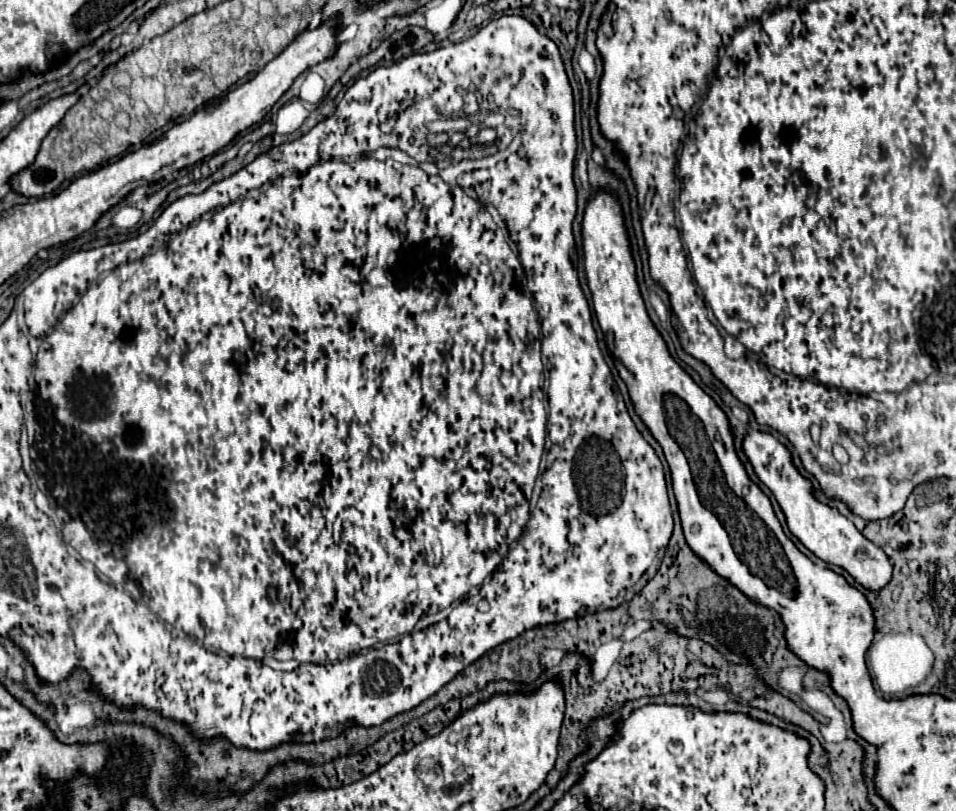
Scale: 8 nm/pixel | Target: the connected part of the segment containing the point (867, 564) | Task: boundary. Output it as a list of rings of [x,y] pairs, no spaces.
[[[750,431],[744,439],[744,451],[758,479],[774,493],[776,501],[780,503],[788,521],[788,529],[802,541],[806,549],[810,549],[822,561],[846,569],[860,585],[868,589],[882,589],[892,579],[892,563],[886,553],[868,541],[850,519],[814,497],[812,481],[800,475],[792,463],[790,451],[776,437],[762,431]]]

